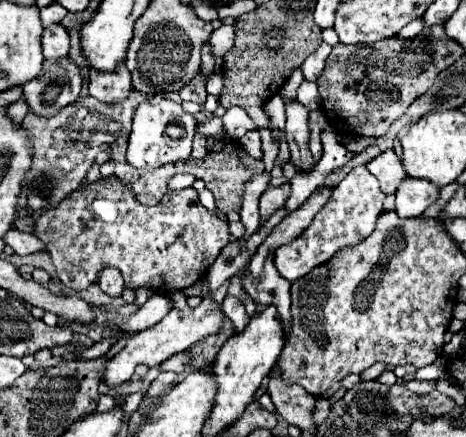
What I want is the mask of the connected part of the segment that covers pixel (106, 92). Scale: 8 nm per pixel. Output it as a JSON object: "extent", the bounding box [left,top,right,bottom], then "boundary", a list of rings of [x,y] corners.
{"extent":[90,65,132,105],"boundary":[[[120,65],[116,73],[92,73],[90,71],[90,95],[106,105],[116,105],[124,101],[130,89],[132,87],[128,81],[126,65]]]}

